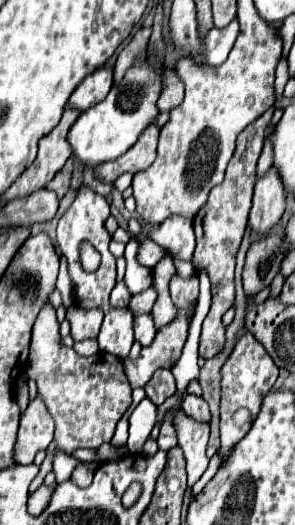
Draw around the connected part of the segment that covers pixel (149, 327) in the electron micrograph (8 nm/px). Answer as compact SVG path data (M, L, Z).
M139 315L139 317L135 317L135 339L143 347L151 345L151 341L155 339L155 333L157 333L157 329L155 329L155 323L153 323L151 315Z

